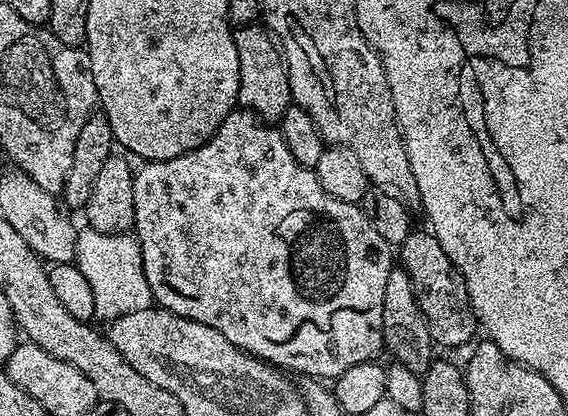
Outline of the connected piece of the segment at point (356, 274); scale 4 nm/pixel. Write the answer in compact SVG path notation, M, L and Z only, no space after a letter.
M236 109L225 117L225 121L221 121L221 125L215 130L213 137L209 137L209 141L204 143L203 146L172 159L147 161L142 166L143 168L138 168L135 171L135 180L133 181L133 213L135 214L133 234L141 245L145 279L149 281L151 298L158 306L163 307L167 311L172 311L175 315L180 315L191 321L197 321L201 325L209 325L213 329L217 329L233 346L238 347L240 351L246 351L247 354L255 356L256 359L262 359L264 363L276 369L284 369L289 373L292 373L291 371L300 371L298 373L300 376L314 377L320 381L334 380L341 373L345 373L345 369L353 369L353 365L372 362L376 358L375 354L378 351L382 352L384 350L383 302L385 301L385 281L389 281L389 273L393 266L392 244L387 243L385 237L381 237L381 233L377 233L377 229L373 229L373 221L369 221L369 217L363 212L360 204L350 203L349 201L337 201L337 197L333 197L329 193L325 193L325 189L321 189L321 181L317 181L314 170L301 165L297 161L297 157L293 157L293 153L289 153L289 145L285 145L285 137L278 126L260 119L250 109Z

